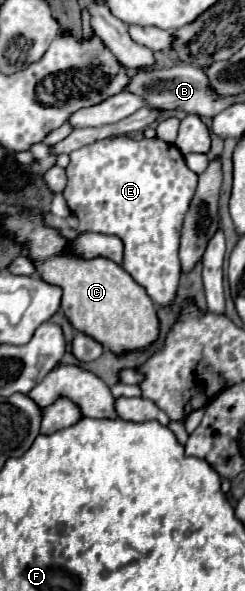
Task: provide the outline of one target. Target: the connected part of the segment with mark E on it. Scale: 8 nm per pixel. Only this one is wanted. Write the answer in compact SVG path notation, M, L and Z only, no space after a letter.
M126 136L106 138L94 144L88 144L70 154L70 164L66 168L68 186L64 190L64 198L70 210L78 216L78 230L86 232L102 232L114 234L124 242L124 264L122 268L148 292L148 296L164 306L174 300L176 286L180 278L180 232L182 218L190 208L190 198L194 198L194 190L198 184L198 176L186 168L184 156L172 144L166 144L158 138L152 140L132 140Z

